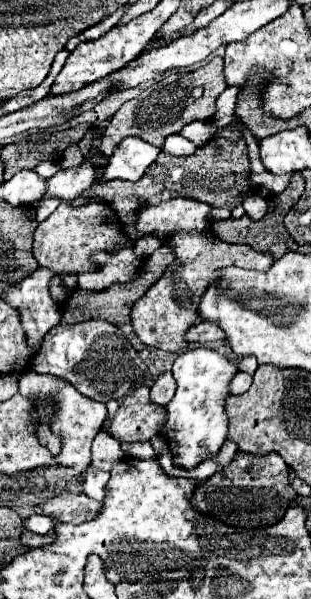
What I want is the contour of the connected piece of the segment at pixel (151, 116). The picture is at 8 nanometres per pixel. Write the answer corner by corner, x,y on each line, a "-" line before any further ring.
213,58
207,66
201,66
195,72
169,74
163,80
149,86
147,90
143,90
137,98
125,102
121,106
121,110
105,124
105,130
101,134
101,144
99,144
97,156
93,160
95,182
101,182
101,174
107,166
113,150
121,144
121,140
125,136
143,138
145,142
161,148
165,138
171,134
179,134
185,124
191,124
195,120
211,120
215,114
215,100
227,88
223,68
225,68
223,58

